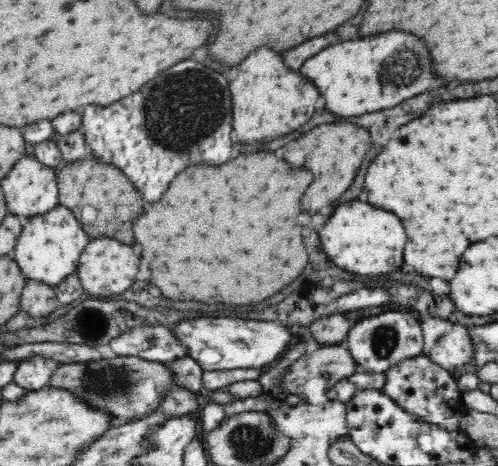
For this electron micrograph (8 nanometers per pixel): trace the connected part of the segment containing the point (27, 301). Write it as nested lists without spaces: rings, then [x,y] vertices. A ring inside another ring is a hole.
[[[28,279],[22,290],[20,306],[31,316],[41,318],[61,307],[61,303],[52,285]]]

